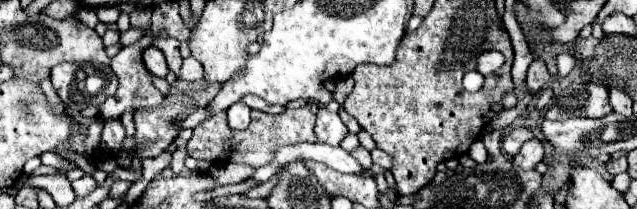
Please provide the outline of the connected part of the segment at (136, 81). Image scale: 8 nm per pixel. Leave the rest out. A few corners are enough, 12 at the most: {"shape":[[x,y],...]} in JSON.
{"shape":[[142,36],[111,58],[119,78],[113,98],[97,106],[101,120],[127,110],[161,106],[165,96],[151,84],[141,50]]}

